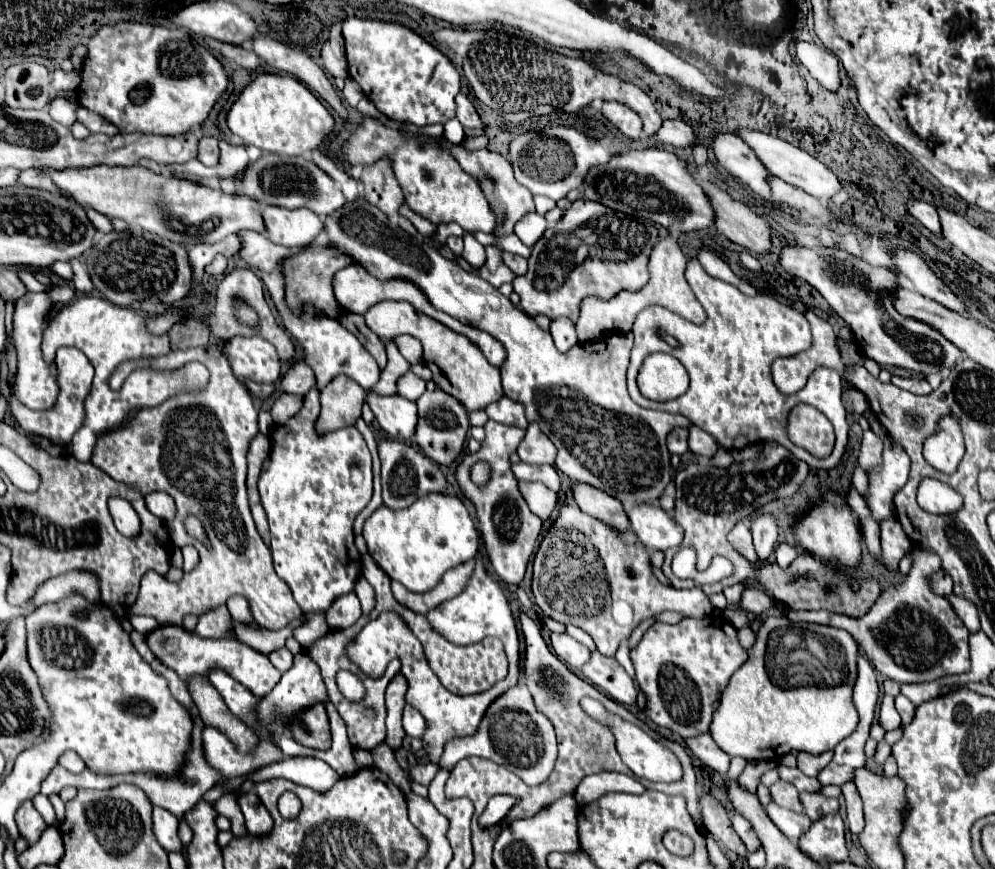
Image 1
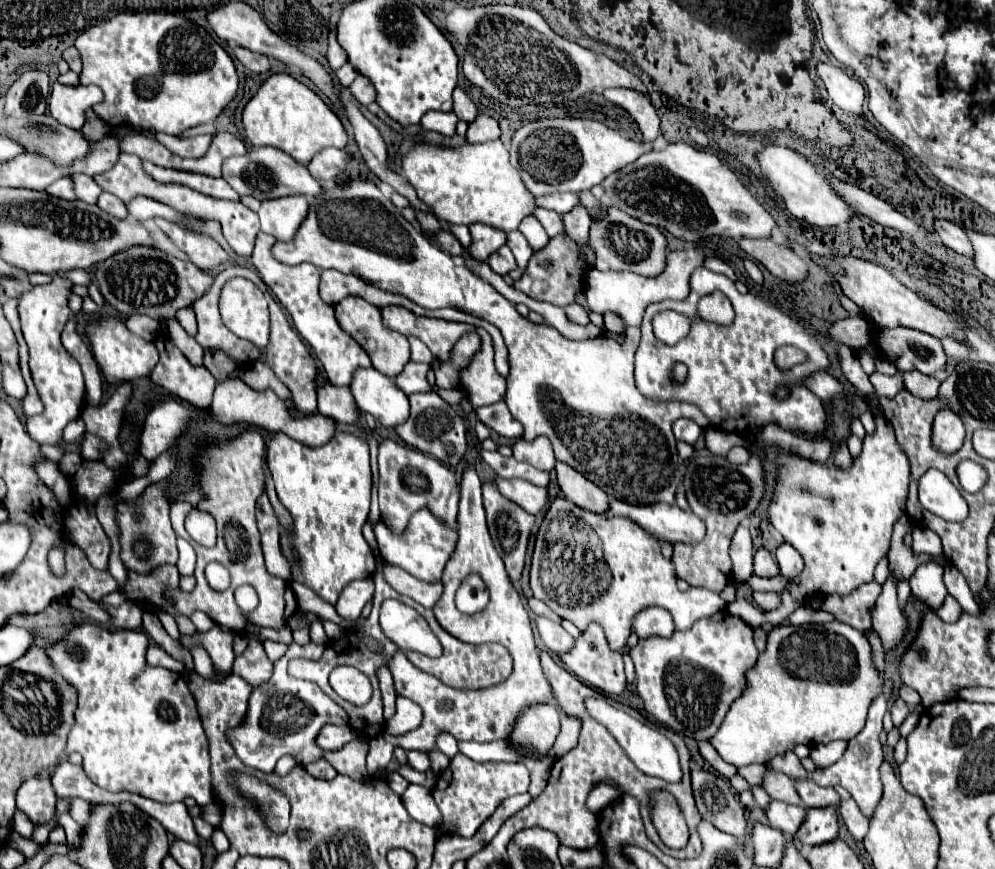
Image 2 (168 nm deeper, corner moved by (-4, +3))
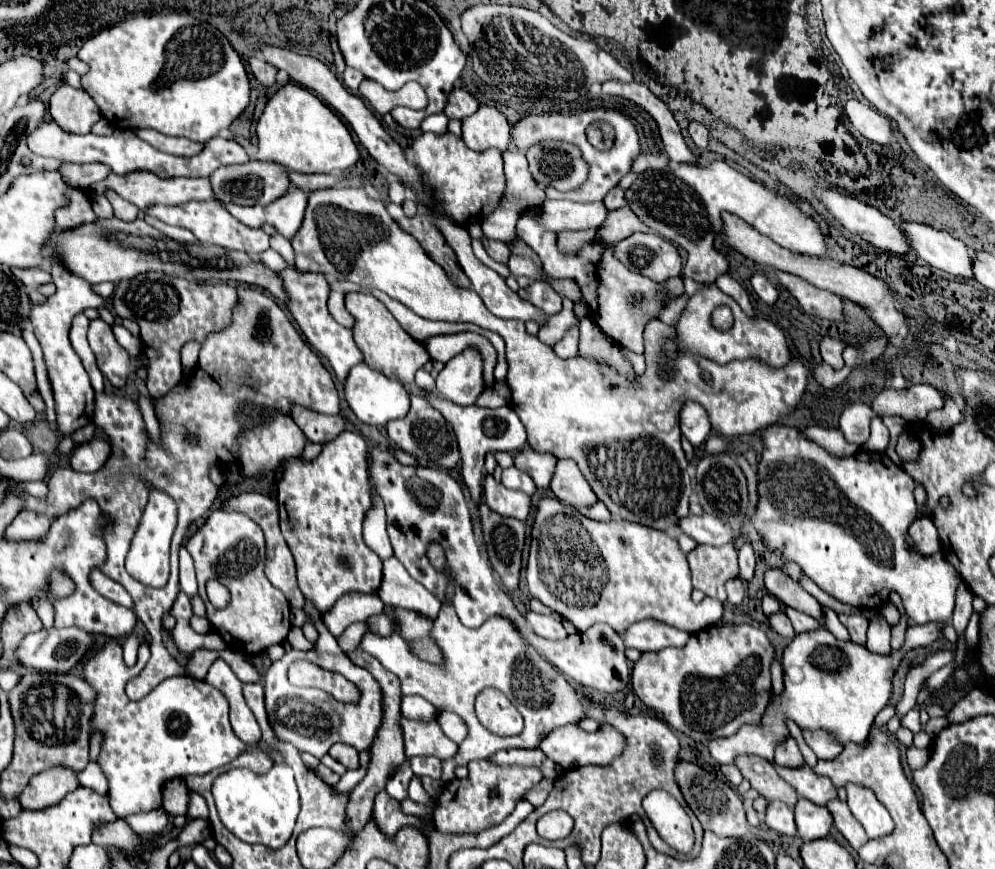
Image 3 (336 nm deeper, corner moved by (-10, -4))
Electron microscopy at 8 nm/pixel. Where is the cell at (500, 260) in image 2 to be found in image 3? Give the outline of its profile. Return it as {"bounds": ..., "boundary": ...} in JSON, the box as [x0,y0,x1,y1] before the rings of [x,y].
{"bounds":[482,238,510,264],"boundary":[[[482,238],[484,242],[484,248],[488,252],[490,258],[494,258],[496,262],[502,262],[502,264],[508,264],[508,258],[510,258],[510,248],[504,246],[502,242],[492,242],[492,240],[486,240]]]}

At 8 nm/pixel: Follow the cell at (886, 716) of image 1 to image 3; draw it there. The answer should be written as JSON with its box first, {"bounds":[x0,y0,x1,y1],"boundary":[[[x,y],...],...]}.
{"bounds":[902,708,922,732],"boundary":[[[912,708],[912,710],[902,718],[902,726],[908,728],[908,730],[912,730],[912,732],[920,732],[920,730],[922,730],[920,720],[918,720],[918,710],[916,710],[916,708]]]}

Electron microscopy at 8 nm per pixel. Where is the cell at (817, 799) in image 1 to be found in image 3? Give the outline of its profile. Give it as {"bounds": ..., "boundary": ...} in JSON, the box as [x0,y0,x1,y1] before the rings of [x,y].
{"bounds":[776,766,838,806],"boundary":[[[776,766],[776,770],[788,784],[796,788],[802,798],[818,806],[826,806],[830,800],[838,798],[832,782],[828,782],[828,778],[816,776],[810,766],[802,766],[802,770],[784,770],[782,766]]]}

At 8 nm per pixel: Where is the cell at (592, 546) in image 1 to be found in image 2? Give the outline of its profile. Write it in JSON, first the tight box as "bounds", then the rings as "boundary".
{"bounds":[530,497,726,651],"boundary":[[[558,497],[550,503],[538,533],[536,545],[530,565],[530,589],[536,599],[544,601],[552,611],[556,611],[562,619],[572,621],[580,631],[586,629],[588,623],[596,621],[602,625],[606,639],[612,649],[620,651],[626,645],[626,639],[632,631],[632,619],[638,611],[648,605],[658,605],[670,611],[676,621],[676,629],[690,629],[698,619],[710,617],[724,609],[726,601],[708,589],[690,587],[688,591],[678,591],[676,587],[676,571],[670,559],[664,559],[660,553],[660,539],[654,539],[648,531],[642,531],[634,521],[626,517],[602,517],[598,513],[576,507],[564,497]]]}

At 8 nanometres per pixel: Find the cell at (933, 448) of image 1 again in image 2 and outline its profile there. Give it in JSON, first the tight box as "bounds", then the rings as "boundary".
{"bounds":[934,407,964,453],"boundary":[[[949,407],[940,410],[934,419],[934,447],[942,453],[954,453],[962,447],[964,425]]]}

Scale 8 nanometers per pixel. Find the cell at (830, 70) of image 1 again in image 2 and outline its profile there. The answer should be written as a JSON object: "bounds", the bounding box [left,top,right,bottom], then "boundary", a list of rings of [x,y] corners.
{"bounds":[818,63,864,115],"boundary":[[[818,63],[818,75],[822,77],[830,99],[844,111],[862,115],[864,87],[856,77],[848,77],[844,69],[832,63]]]}

